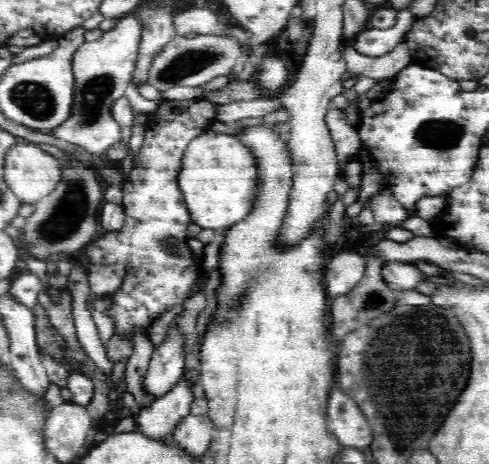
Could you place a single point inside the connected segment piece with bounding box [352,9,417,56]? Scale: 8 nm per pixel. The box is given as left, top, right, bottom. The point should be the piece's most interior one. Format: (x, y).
(375, 41)

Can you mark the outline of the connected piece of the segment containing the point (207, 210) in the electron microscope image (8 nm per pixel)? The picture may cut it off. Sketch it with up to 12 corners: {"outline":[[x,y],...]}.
{"outline":[[216,130],[179,174],[191,220],[221,230],[256,210],[255,148]]}

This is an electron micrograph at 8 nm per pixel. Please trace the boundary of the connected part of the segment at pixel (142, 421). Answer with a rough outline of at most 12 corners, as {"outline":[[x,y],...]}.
{"outline":[[184,370],[168,392],[141,409],[136,428],[154,437],[172,434],[191,412],[199,377]]}

